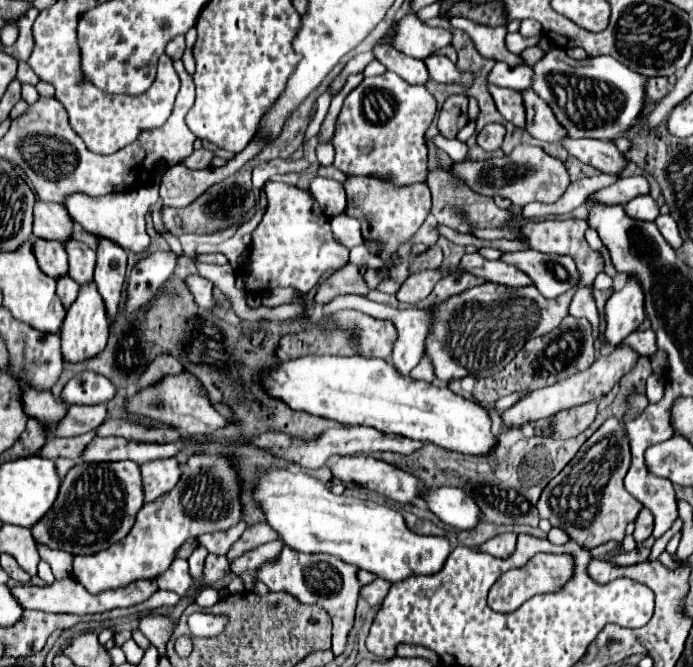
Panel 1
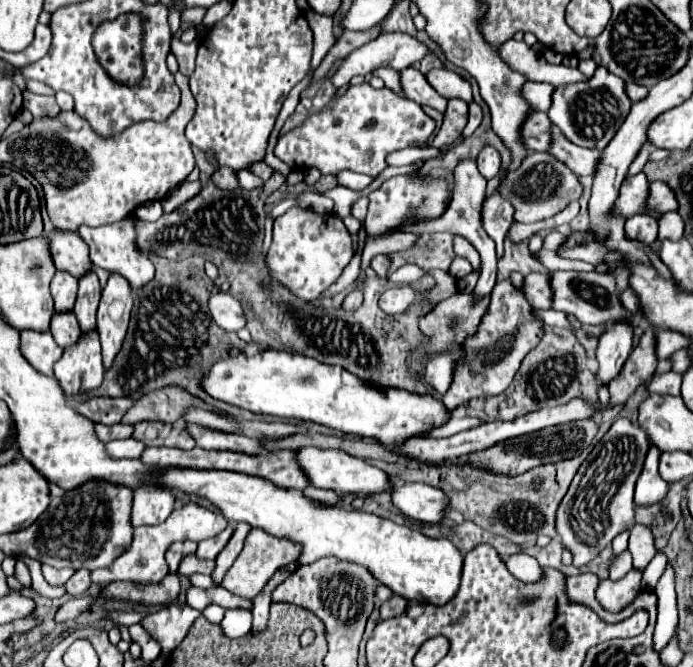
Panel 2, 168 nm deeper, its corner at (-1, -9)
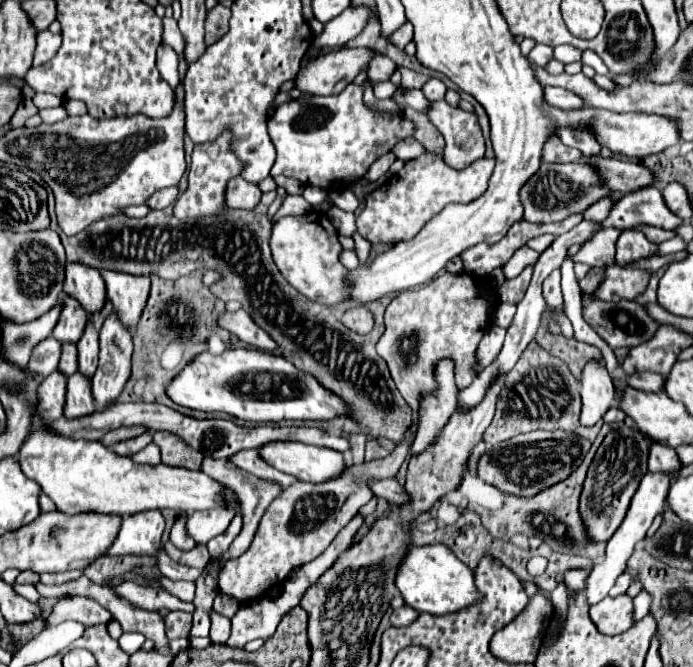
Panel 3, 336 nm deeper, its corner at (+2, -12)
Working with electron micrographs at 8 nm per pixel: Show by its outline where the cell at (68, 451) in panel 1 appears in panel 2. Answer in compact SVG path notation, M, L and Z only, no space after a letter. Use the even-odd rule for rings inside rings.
M125 439L125 441L111 441L111 443L107 443L107 449L109 449L109 453L113 453L113 457L139 459L147 447L145 447L143 441Z

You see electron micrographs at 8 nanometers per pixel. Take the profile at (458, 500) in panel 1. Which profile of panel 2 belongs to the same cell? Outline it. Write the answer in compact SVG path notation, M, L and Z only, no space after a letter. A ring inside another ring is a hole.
M405 483L391 491L393 505L421 523L439 523L445 515L445 493L427 483Z

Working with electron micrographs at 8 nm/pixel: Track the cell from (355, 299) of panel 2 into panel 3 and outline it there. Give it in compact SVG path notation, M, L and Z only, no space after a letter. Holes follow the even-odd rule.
M354 306L354 308L344 312L342 324L348 326L350 330L358 332L358 334L368 334L374 328L374 316L372 316L372 312L368 308Z

